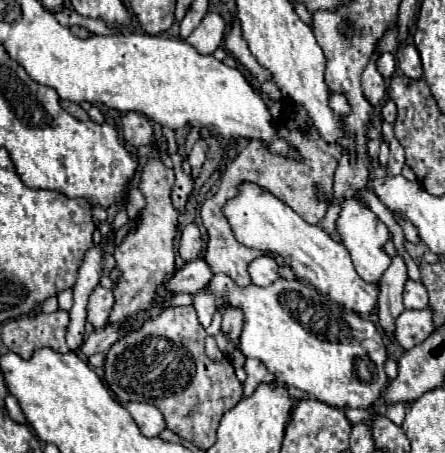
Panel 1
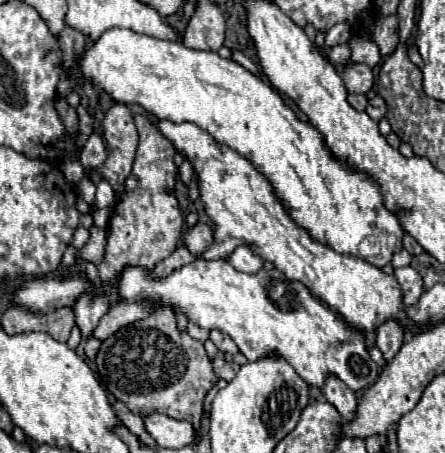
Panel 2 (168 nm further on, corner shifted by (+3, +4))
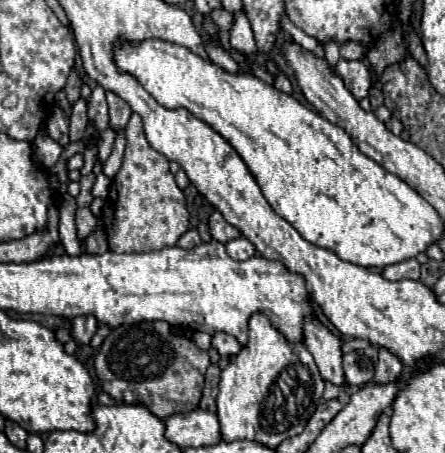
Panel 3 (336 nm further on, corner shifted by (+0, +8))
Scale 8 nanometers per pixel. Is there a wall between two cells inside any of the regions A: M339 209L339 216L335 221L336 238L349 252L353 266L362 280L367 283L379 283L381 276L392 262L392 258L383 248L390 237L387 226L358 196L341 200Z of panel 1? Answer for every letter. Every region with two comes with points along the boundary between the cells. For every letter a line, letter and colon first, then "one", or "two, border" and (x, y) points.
A: one

